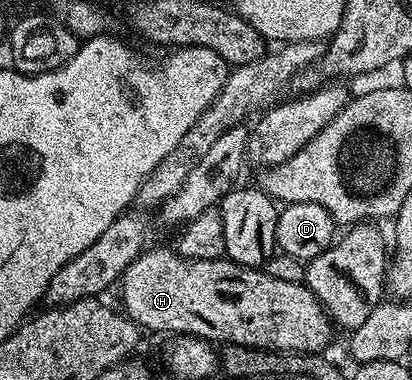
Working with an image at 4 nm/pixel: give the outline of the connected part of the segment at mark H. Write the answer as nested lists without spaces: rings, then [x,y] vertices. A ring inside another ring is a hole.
[[[147,247],[139,258],[129,263],[129,267],[121,275],[117,289],[123,292],[122,308],[126,316],[136,326],[144,325],[155,333],[201,337],[212,343],[244,345],[254,349],[280,349],[286,353],[323,353],[331,341],[333,322],[323,304],[306,284],[285,283],[285,279],[273,279],[273,275],[262,268],[239,265],[235,261],[189,261],[180,257],[174,248]]]

